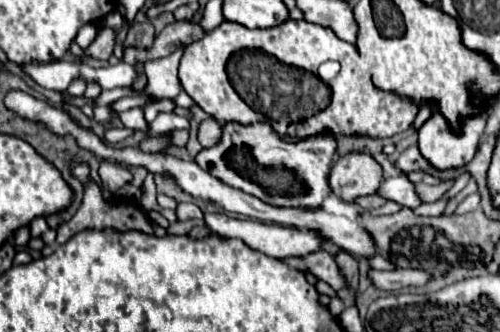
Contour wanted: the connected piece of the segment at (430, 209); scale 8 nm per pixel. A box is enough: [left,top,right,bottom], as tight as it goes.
[413,200,447,216]

